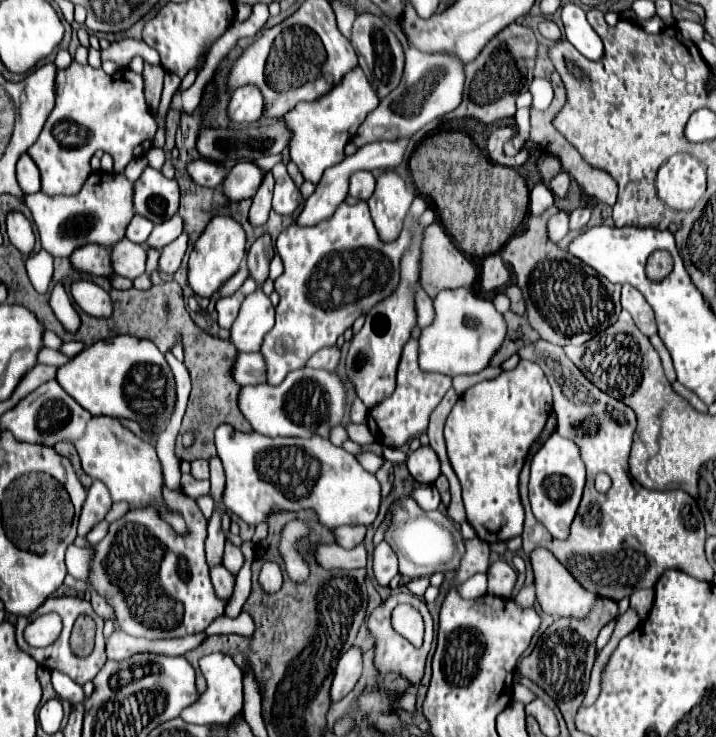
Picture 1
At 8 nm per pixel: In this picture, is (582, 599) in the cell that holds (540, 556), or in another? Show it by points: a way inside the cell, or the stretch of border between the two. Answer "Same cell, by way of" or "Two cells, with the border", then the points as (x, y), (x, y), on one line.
Same cell, by way of (562, 578)

